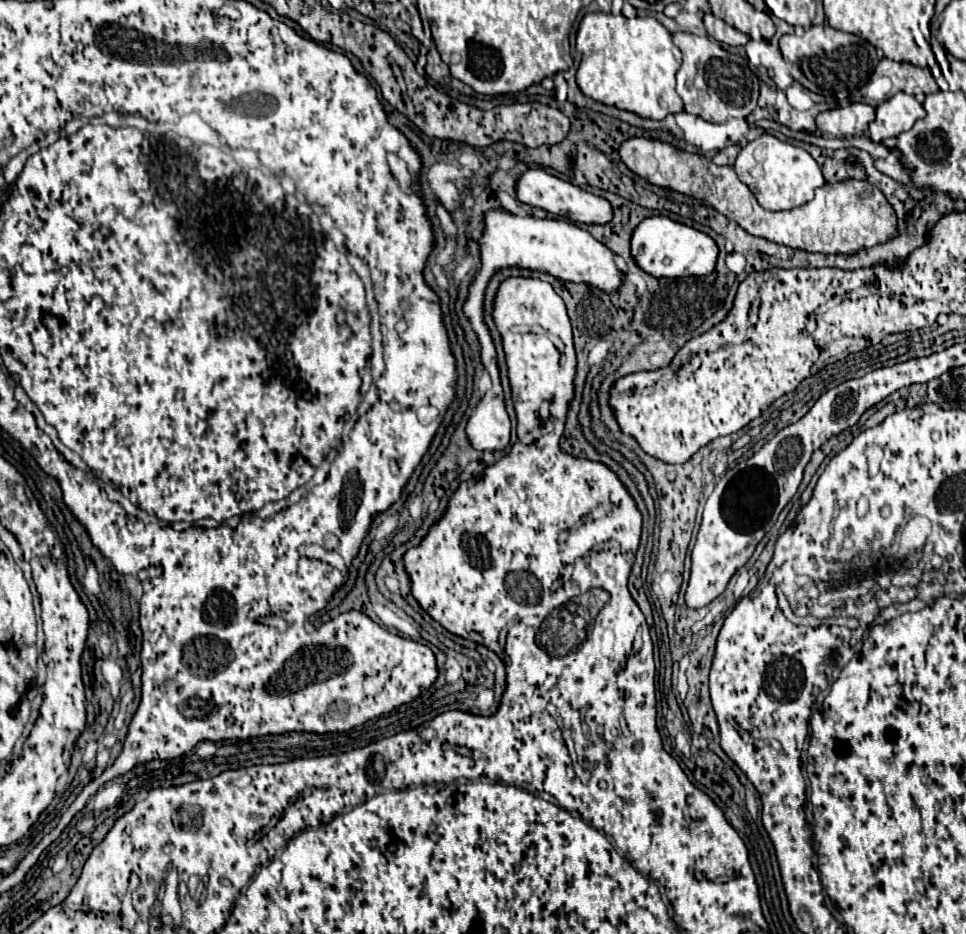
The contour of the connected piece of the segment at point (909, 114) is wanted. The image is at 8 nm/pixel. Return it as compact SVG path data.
M896 93L876 107L876 121L870 123L870 137L876 143L888 137L898 137L922 117L926 117L926 111L912 95Z

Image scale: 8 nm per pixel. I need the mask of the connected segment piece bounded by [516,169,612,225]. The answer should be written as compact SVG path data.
M528 169L520 175L520 179L516 181L516 197L530 205L530 207L540 207L544 211L550 211L554 215L560 215L572 223L586 223L586 225L606 225L606 221L610 221L612 217L612 209L610 203L598 195L592 195L568 181L562 181L550 173L546 173L544 169Z

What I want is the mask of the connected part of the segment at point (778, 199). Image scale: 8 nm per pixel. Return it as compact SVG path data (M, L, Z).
M768 133L742 147L742 151L736 157L734 171L736 167L738 167L738 179L744 185L748 185L748 189L754 193L758 203L768 211L786 211L800 207L812 201L814 191L824 185L822 169L808 151L784 143Z

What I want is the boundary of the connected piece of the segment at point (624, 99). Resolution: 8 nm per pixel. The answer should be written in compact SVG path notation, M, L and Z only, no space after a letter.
M602 11L588 13L580 21L575 46L582 55L576 83L584 95L650 119L664 119L684 109L676 91L676 73L682 63L682 53L672 43L672 35L666 27L654 17L629 19Z

